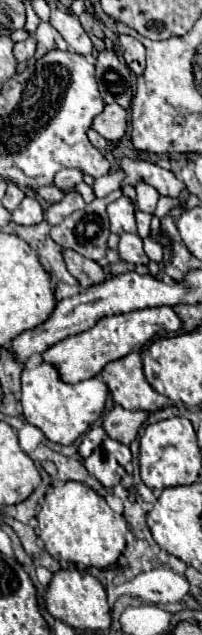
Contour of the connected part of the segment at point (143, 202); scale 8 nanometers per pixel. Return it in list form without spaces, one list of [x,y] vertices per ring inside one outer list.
[[[138,182],[136,186],[136,192],[138,192],[138,196],[136,196],[136,206],[138,206],[138,210],[142,210],[142,212],[146,212],[146,214],[154,214],[154,210],[156,210],[156,202],[158,202],[158,192],[152,188],[152,186],[148,186],[148,184],[144,184],[144,182]]]

